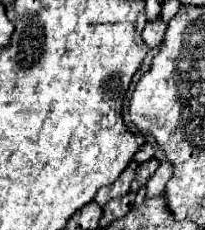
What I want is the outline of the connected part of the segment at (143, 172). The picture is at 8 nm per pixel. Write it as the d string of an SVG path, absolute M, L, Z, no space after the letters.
M150 159L150 161L146 161L144 165L140 165L140 167L136 169L136 177L134 177L130 189L132 189L132 191L138 191L140 187L144 187L146 181L148 181L148 179L154 175L154 171L158 169L158 165L160 165L160 161L156 161L156 159Z

